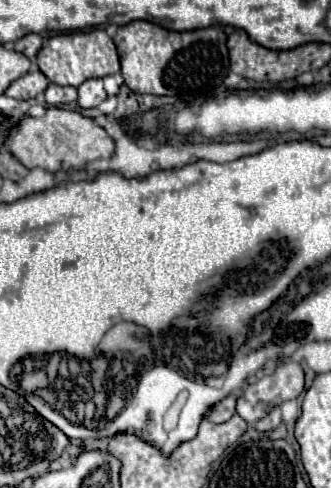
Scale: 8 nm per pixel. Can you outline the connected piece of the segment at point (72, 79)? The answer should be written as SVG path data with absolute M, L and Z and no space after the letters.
M103 28L59 34L49 38L39 50L37 62L41 72L49 78L49 82L59 86L75 86L75 88L89 78L103 78L103 76L119 72L117 48Z

